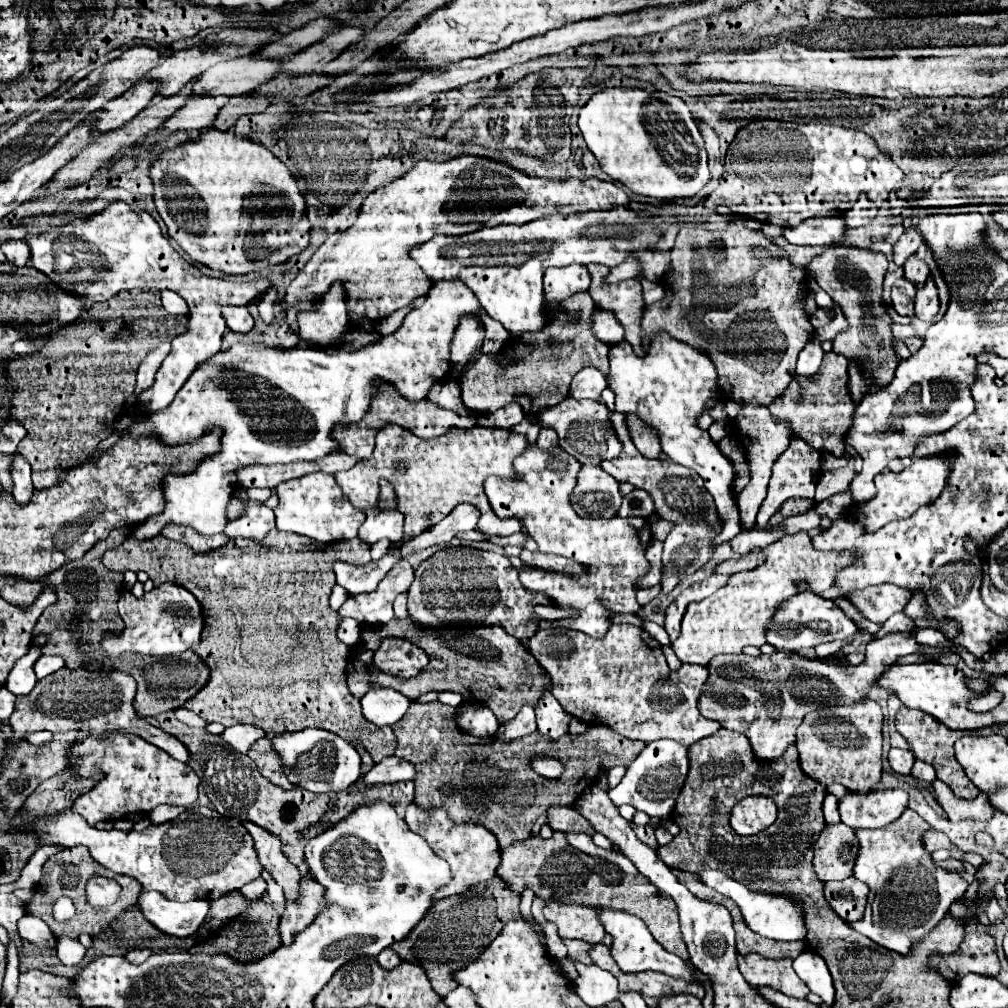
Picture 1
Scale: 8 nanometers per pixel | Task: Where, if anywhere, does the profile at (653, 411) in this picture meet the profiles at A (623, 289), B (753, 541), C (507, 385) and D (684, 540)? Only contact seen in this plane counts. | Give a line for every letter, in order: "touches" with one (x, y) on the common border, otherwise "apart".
A: touches (634, 349)
B: touches (735, 535)
C: touches (608, 362)
D: touches (708, 492)

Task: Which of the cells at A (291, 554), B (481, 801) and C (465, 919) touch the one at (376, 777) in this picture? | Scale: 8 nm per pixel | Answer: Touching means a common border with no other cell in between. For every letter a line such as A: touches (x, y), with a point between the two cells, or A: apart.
A: touches (384, 758)
B: touches (409, 762)
C: apart

